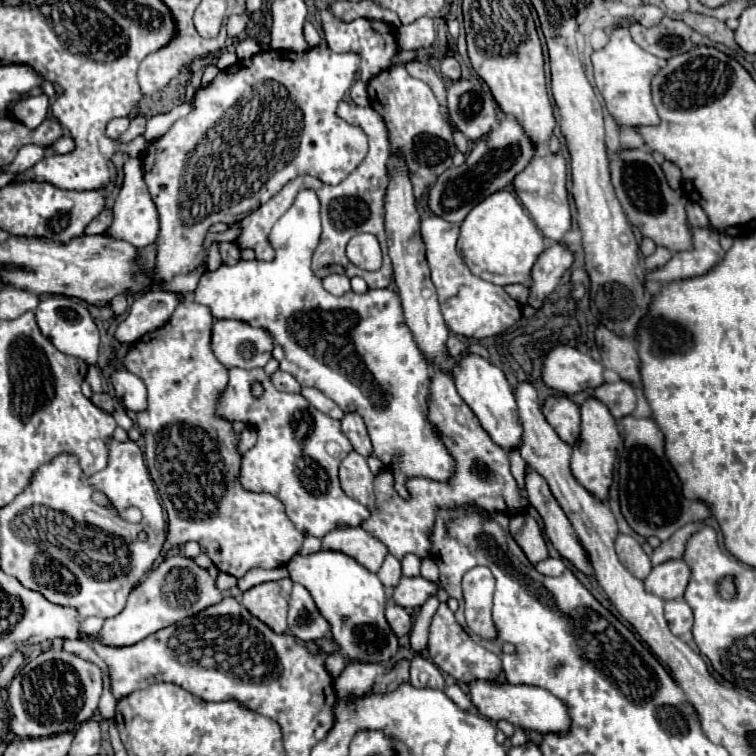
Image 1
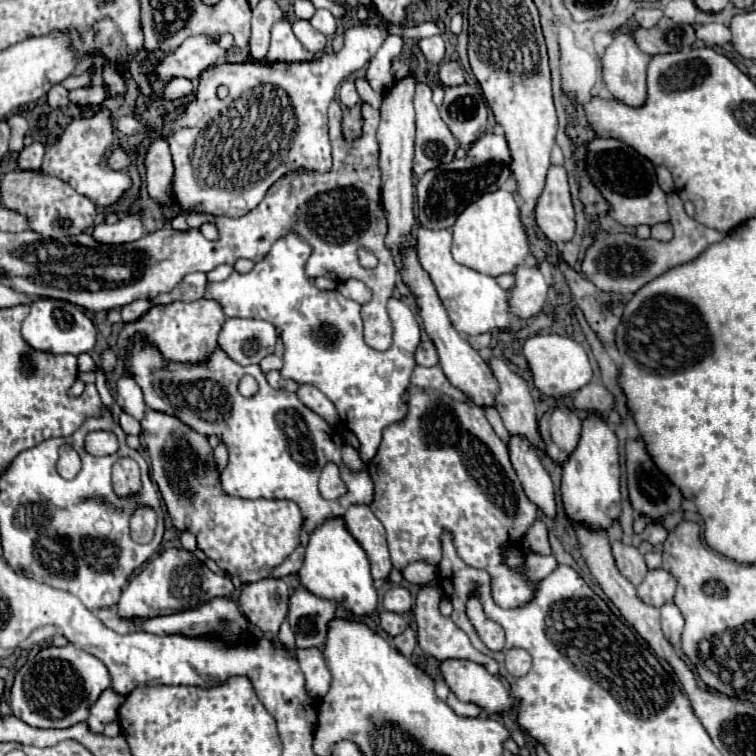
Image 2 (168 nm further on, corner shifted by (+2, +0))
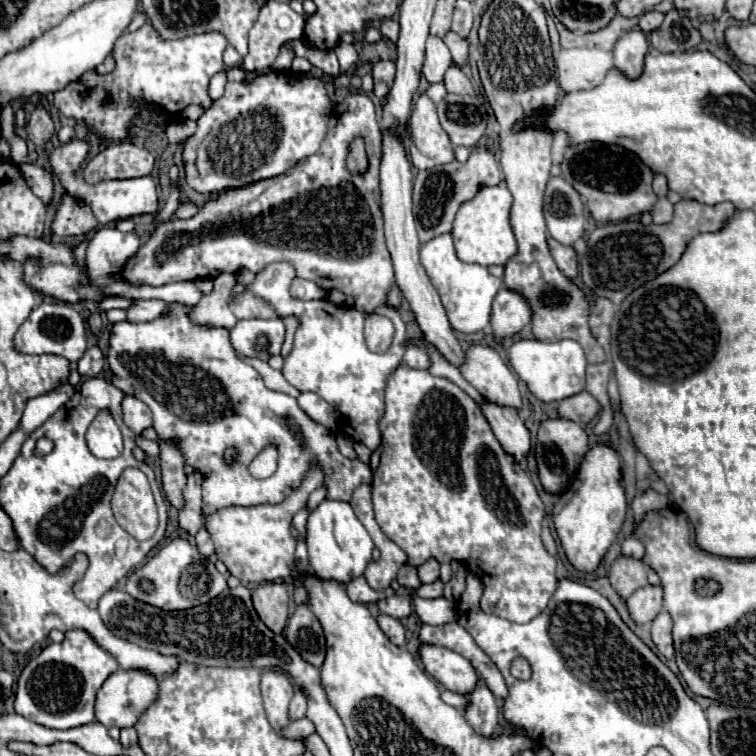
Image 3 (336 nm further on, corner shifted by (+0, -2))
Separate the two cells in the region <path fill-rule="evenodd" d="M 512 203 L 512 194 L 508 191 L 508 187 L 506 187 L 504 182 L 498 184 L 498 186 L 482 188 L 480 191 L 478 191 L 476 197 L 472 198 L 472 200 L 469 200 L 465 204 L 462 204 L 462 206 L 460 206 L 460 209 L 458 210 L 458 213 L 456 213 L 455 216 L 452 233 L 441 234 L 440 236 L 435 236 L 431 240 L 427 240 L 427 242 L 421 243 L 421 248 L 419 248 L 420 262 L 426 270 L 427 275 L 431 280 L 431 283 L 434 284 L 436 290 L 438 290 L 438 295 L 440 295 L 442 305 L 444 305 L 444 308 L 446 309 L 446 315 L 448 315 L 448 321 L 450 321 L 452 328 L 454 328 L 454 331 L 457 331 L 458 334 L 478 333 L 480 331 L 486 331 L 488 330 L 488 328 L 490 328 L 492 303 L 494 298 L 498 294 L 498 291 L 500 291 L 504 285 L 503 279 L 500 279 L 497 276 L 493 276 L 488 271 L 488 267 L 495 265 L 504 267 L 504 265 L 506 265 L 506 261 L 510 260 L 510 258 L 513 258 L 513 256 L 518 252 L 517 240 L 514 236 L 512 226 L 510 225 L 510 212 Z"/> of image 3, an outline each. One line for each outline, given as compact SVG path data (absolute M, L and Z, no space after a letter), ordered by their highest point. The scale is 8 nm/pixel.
M505 183L485 187L476 197L460 206L453 223L451 236L455 252L460 261L479 266L503 266L518 252L518 244L510 225L510 212L513 203L511 192Z
M451 233L435 236L421 243L420 262L434 284L442 305L446 309L448 321L457 333L472 334L490 328L492 303L498 291L503 288L503 279L493 276L488 267L460 261L455 252Z

